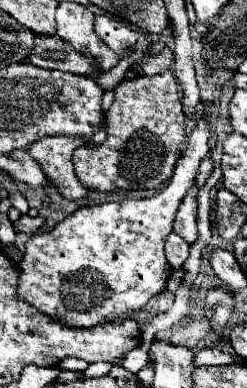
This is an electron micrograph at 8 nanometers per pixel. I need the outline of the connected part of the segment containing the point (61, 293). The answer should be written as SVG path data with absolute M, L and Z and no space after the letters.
M203 114L191 130L187 148L163 192L145 200L127 198L123 202L85 206L51 232L35 234L19 262L19 298L71 328L91 328L107 320L129 318L155 294L163 292L171 274L163 246L173 230L175 212L195 182L199 162L209 152L209 128L211 124Z

